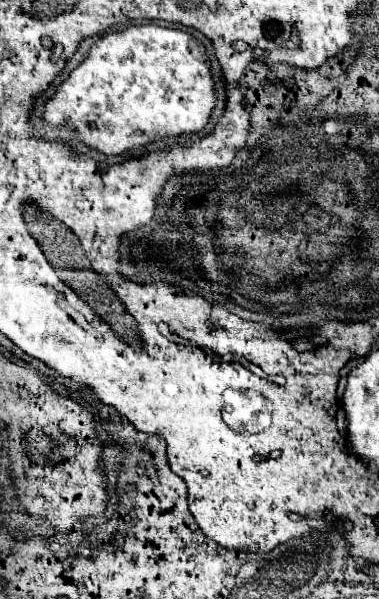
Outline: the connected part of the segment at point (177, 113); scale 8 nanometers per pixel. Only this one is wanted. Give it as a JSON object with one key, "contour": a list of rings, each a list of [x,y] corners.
{"contour":[[[128,25],[118,33],[106,35],[90,49],[82,65],[74,69],[58,87],[58,93],[46,101],[44,117],[50,125],[64,125],[74,131],[78,141],[88,145],[92,151],[116,157],[126,153],[126,149],[142,147],[166,135],[202,131],[216,105],[212,89],[210,63],[208,59],[192,55],[188,33],[158,25]]]}

